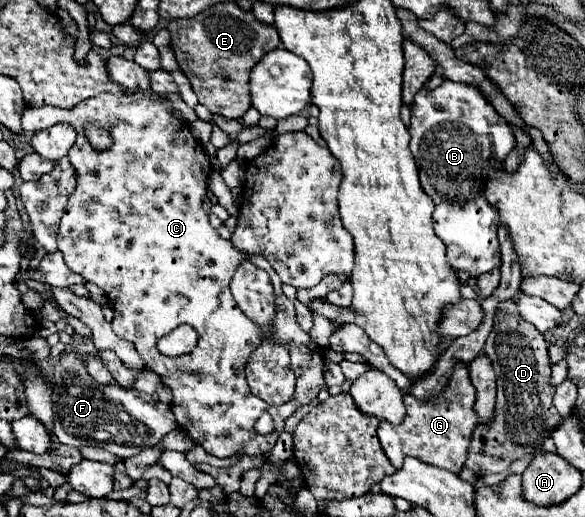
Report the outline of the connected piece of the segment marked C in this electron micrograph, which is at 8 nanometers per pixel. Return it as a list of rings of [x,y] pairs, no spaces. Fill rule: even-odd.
[[[101,93],[93,99],[87,99],[85,103],[79,103],[73,111],[61,111],[57,107],[37,107],[37,109],[27,107],[23,113],[25,131],[35,133],[39,129],[47,129],[57,123],[69,123],[77,131],[77,141],[69,149],[69,159],[77,171],[77,187],[69,197],[69,203],[65,207],[59,225],[59,237],[57,237],[59,251],[63,253],[67,267],[73,273],[83,275],[89,283],[99,285],[107,293],[111,305],[115,305],[113,331],[123,339],[131,341],[139,357],[145,361],[145,367],[155,371],[163,383],[171,389],[173,395],[171,411],[177,419],[177,425],[197,445],[201,445],[209,455],[215,457],[235,457],[235,455],[259,457],[269,453],[275,447],[279,433],[285,429],[287,417],[293,411],[297,411],[301,405],[307,405],[317,397],[319,387],[325,383],[323,379],[325,359],[319,353],[321,349],[311,341],[309,333],[305,333],[299,327],[295,319],[293,301],[289,301],[283,295],[279,275],[269,267],[265,259],[261,259],[261,255],[253,257],[255,265],[265,269],[271,275],[275,297],[279,299],[275,301],[275,319],[269,327],[269,333],[263,333],[259,325],[255,325],[249,317],[245,317],[243,311],[237,307],[235,299],[231,297],[229,281],[233,277],[233,269],[237,269],[237,265],[245,259],[245,253],[235,249],[231,241],[221,239],[217,229],[209,225],[209,217],[203,209],[203,199],[207,195],[211,161],[203,145],[197,143],[189,127],[171,113],[169,101],[131,99],[127,95],[117,97],[111,93]],[[85,123],[107,129],[115,139],[113,149],[101,153],[95,151],[83,133]],[[183,323],[193,325],[195,331],[199,333],[197,347],[189,355],[181,355],[181,357],[161,355],[155,347],[157,339],[161,335],[171,333],[175,327]],[[263,337],[269,337],[271,341],[291,351],[297,389],[295,389],[295,397],[281,407],[267,405],[261,399],[253,397],[245,379],[245,365],[249,361],[249,355],[261,345]],[[263,411],[267,411],[275,423],[269,435],[261,435],[253,429],[255,421],[261,417]]]

